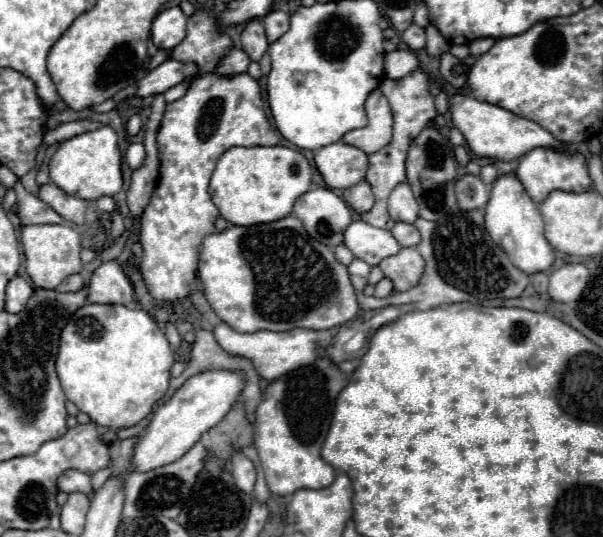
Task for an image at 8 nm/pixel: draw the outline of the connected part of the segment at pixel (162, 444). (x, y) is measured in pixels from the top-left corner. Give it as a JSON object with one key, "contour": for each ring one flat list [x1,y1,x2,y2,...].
{"contour":[[212,370,202,372,184,382,174,396,160,404,154,412,150,424,146,426,144,434,140,436,140,442,134,448,132,466,136,472,148,472,160,466,166,466,168,462,176,462,176,458,182,458,198,440,200,436,214,428,232,408,232,402,236,402,240,390,244,386,244,376,238,372,226,372,226,370]]}

